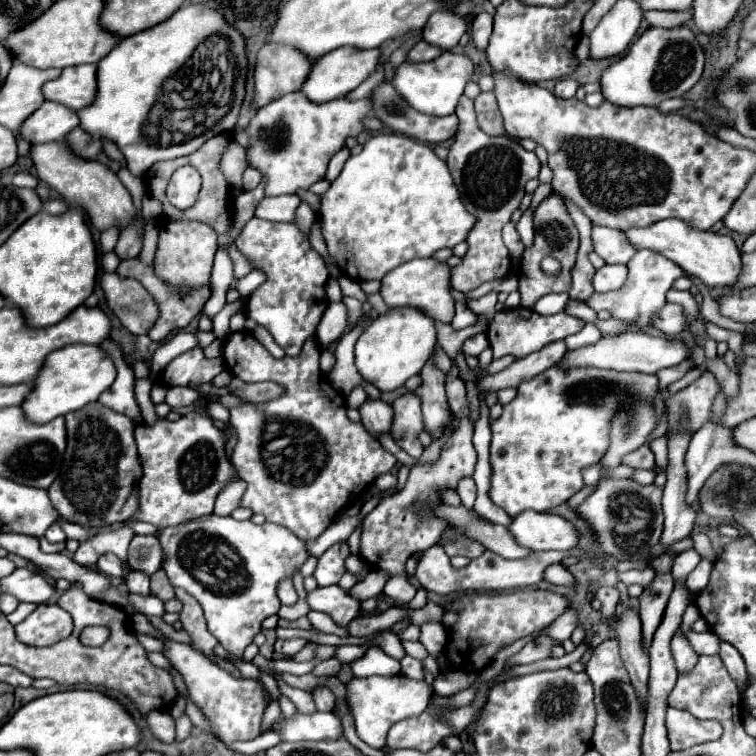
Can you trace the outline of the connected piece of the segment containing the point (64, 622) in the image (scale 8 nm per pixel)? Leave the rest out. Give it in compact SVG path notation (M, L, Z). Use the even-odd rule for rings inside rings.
M41 604L14 629L17 640L23 644L51 646L71 634L73 618L57 604Z

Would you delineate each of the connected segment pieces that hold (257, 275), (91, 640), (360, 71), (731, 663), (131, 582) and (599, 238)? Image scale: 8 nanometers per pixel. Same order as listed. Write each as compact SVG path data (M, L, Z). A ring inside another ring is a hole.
M253 270L251 274L247 274L245 278L241 278L237 282L237 290L241 292L241 296L251 296L253 290L257 290L265 280L267 280L267 276L263 270Z
M87 626L83 628L79 640L85 644L85 646L101 646L107 642L109 638L109 628L107 626Z
M343 46L343 48L337 48L337 50L331 50L329 54L321 56L307 80L303 82L301 86L301 92L313 102L313 104L325 104L325 102L331 102L335 98L341 98L345 94L349 94L351 90L355 90L373 70L375 66L379 64L379 50L359 50L355 46Z
M721 642L721 654L719 658L725 662L725 668L729 670L731 678L739 684L739 690L745 690L745 678L747 678L747 666L745 660L741 658L741 654L727 642Z
M135 570L133 574L129 574L127 578L127 588L131 594L139 594L139 596L149 596L149 576Z
M593 226L593 246L607 264L627 264L637 252L625 234L603 226Z

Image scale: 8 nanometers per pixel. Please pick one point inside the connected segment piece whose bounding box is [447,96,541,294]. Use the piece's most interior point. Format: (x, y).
(490, 173)

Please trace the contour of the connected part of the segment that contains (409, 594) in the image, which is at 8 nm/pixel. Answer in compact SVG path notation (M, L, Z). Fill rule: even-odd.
M403 572L386 582L383 593L390 598L397 598L402 604L408 604L414 598L416 589L409 583L407 573Z

